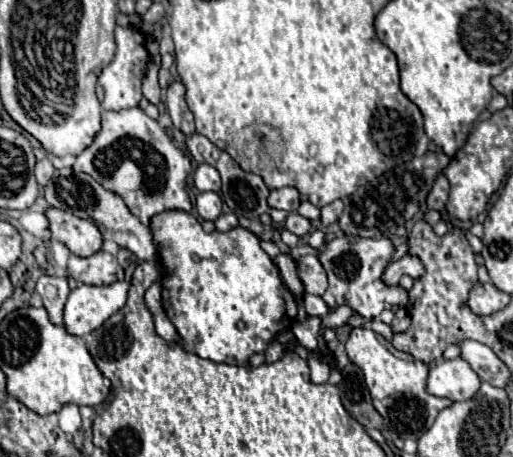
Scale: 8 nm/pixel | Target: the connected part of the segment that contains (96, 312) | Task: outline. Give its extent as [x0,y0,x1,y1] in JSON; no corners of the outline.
[63,281,129,337]

